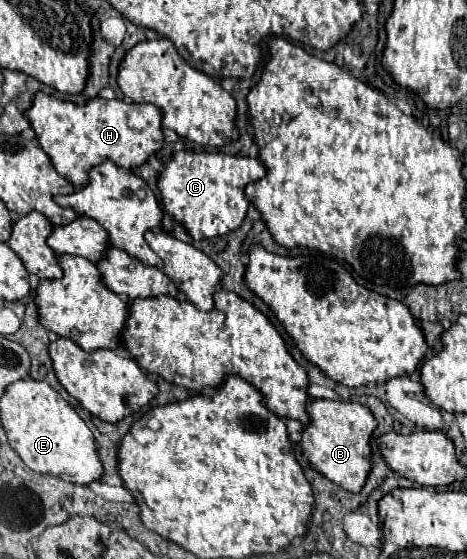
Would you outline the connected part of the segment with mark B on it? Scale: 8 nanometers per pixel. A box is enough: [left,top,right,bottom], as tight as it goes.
[300,399,376,493]

